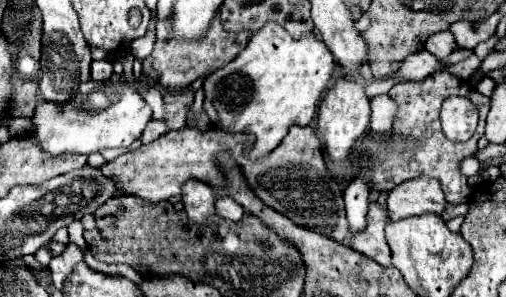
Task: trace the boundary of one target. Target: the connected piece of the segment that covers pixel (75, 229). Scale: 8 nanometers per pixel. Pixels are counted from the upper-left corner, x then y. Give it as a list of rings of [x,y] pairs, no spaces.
[[[74,220],[70,226],[68,226],[68,232],[70,232],[70,242],[78,244],[84,252],[86,252],[86,242],[84,242],[84,228],[82,228],[82,222],[80,220]]]

